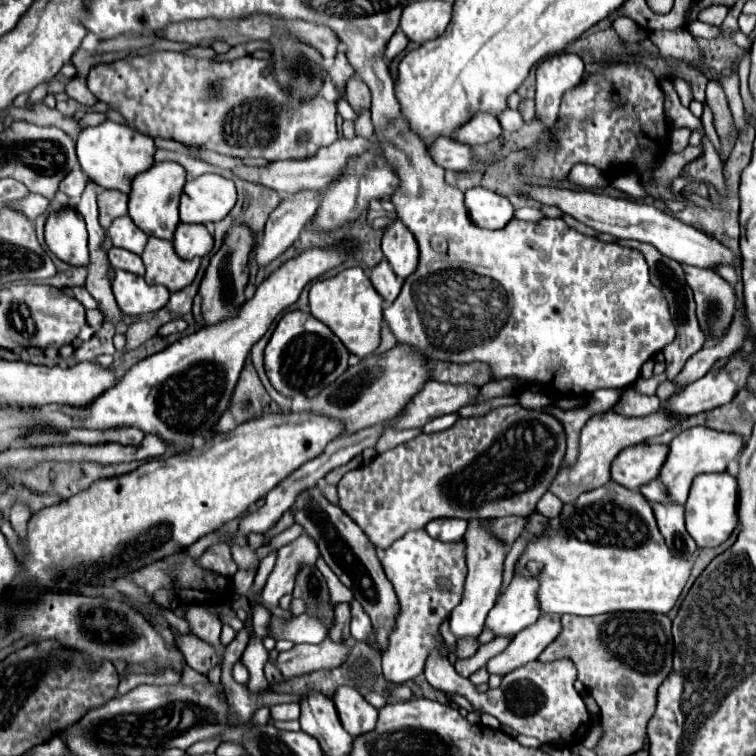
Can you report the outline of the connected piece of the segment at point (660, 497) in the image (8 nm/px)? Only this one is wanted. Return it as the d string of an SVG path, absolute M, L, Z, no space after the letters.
M653 480L651 484L645 484L639 492L641 492L649 502L665 502L665 500L667 500L665 486L663 486L659 480Z

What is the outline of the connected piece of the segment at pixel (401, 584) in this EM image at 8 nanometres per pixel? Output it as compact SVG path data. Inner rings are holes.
M409 530L379 554L385 576L395 588L399 614L389 644L383 650L383 674L393 684L403 684L423 672L427 656L443 642L439 626L449 618L451 610L461 602L467 576L465 544L441 542L427 536L425 530Z

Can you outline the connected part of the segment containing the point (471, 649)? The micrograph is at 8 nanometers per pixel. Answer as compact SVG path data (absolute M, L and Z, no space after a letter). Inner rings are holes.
M457 640L457 646L455 646L455 656L457 658L471 658L475 656L475 652L479 650L479 640Z

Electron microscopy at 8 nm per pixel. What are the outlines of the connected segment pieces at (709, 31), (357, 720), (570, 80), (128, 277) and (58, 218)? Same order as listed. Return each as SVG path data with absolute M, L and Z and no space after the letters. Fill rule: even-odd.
M695 20L687 26L687 30L695 36L695 38L715 38L719 34L719 28L717 26L711 26L711 24L705 24L701 20Z
M343 686L333 696L335 708L339 712L343 728L351 736L361 736L361 732L371 732L377 726L379 710L373 708L355 688Z
M557 54L549 56L537 64L537 96L535 108L537 118L545 130L549 130L557 122L561 96L575 88L583 78L583 62L577 54Z
M125 270L115 272L111 286L121 312L129 316L161 310L169 302L169 290L165 286L149 286L143 276L129 274Z
M73 208L49 212L45 222L45 244L59 260L71 266L89 266L87 228Z

